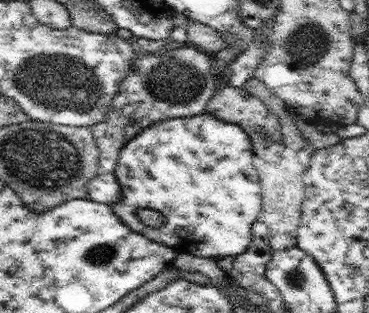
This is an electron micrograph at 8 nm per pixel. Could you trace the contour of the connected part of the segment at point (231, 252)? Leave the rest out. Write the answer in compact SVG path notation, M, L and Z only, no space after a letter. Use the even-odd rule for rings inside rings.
M210 114L158 122L136 134L132 142L121 148L113 174L120 185L122 198L110 205L126 226L154 242L174 248L178 253L214 259L238 256L250 245L253 223L262 204L254 155L252 142L240 126L220 121ZM143 208L160 212L166 219L164 226L154 228L140 222L136 211Z

